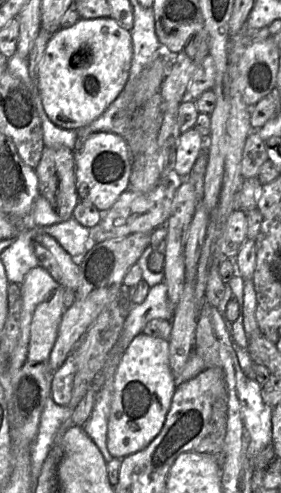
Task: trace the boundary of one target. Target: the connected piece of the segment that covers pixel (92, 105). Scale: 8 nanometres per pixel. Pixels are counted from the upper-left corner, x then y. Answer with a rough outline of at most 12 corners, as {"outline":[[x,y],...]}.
{"outline":[[79,19],[51,35],[37,89],[79,130],[119,96],[130,31]]}

